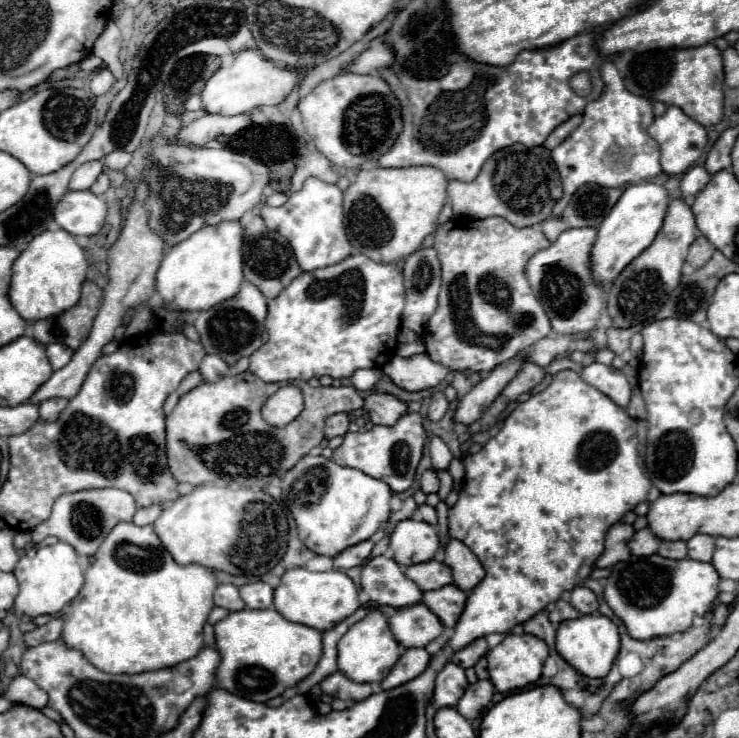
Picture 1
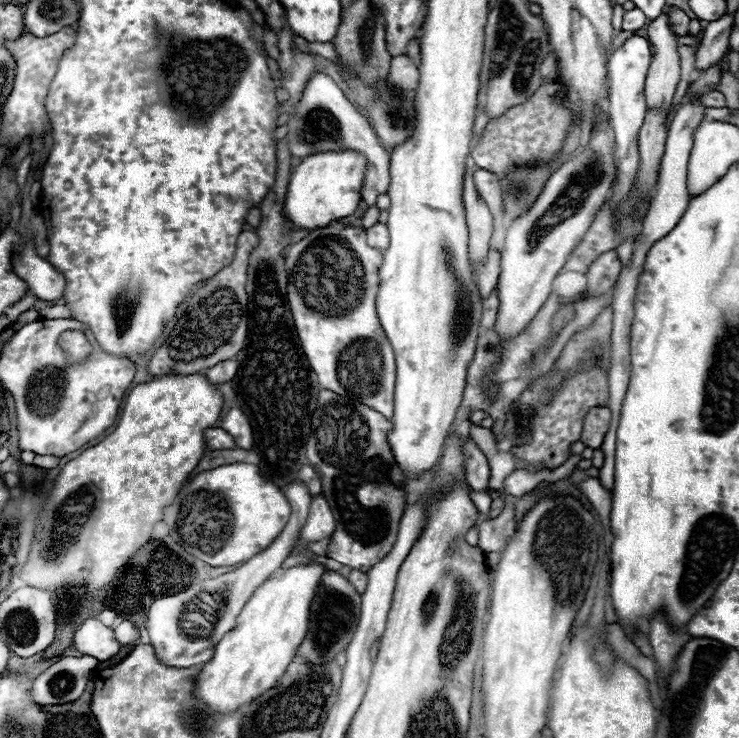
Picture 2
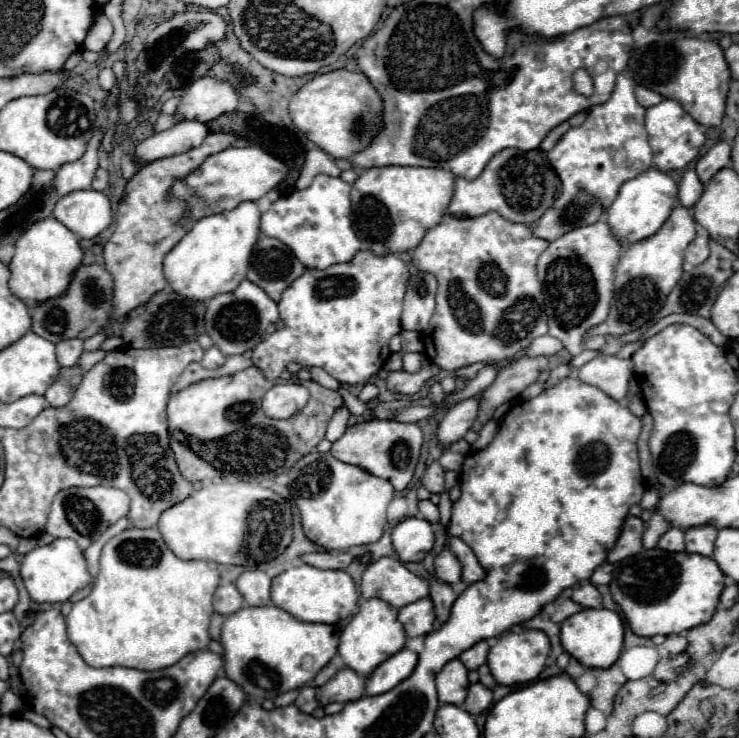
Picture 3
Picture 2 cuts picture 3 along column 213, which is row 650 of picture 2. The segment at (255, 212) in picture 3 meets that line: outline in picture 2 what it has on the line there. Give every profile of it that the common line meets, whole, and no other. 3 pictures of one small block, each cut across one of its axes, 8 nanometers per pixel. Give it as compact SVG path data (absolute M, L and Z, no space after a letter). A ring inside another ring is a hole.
M320 562L298 564L264 580L246 602L236 628L226 632L216 644L214 656L202 666L196 678L196 694L216 712L232 712L252 702L284 674L308 634L310 604L316 596L322 574L328 568Z

